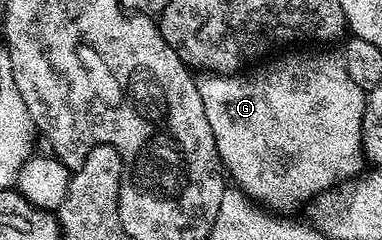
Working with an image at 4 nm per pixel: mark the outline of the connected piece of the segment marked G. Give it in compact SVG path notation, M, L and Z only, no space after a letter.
M314 52L311 54L311 56L282 56L279 58L278 64L266 64L263 66L263 68L257 68L258 67L255 67L253 70L243 71L241 74L206 74L197 81L198 89L200 90L200 102L204 102L204 115L208 117L208 126L212 126L212 138L216 140L216 150L218 151L218 156L222 160L223 169L225 169L225 171L228 173L229 179L233 181L233 183L237 185L241 191L245 192L251 200L257 202L259 205L265 206L270 210L282 210L278 208L294 208L297 206L297 204L304 203L305 200L308 200L307 202L313 201L315 198L321 197L318 195L320 195L325 188L330 188L333 186L333 184L336 184L336 186L341 185L343 182L357 177L359 173L363 171L362 164L364 165L364 155L362 151L361 140L361 118L364 116L366 92L360 86L356 86L356 82L352 82L352 78L348 78L348 70L342 64L341 59L339 59L335 53L333 56L333 54L330 52Z

